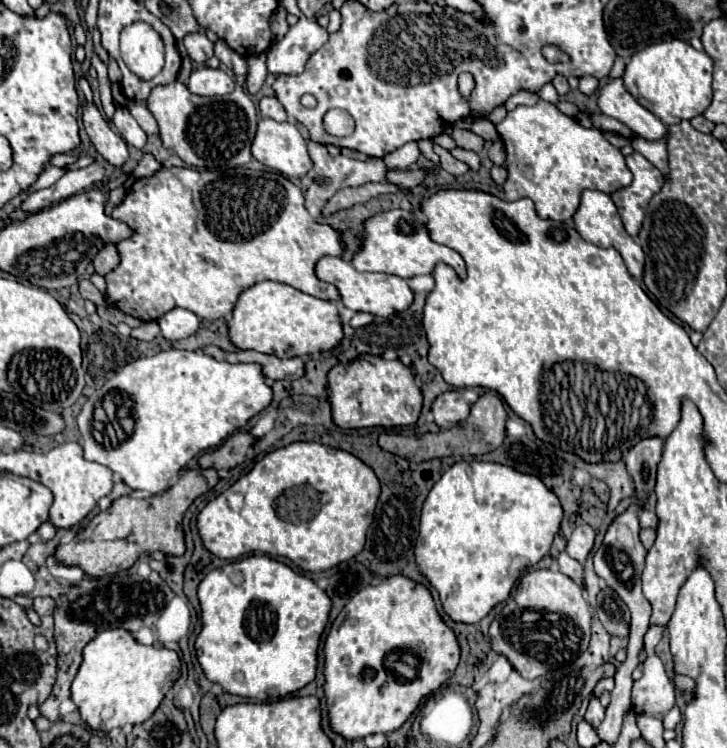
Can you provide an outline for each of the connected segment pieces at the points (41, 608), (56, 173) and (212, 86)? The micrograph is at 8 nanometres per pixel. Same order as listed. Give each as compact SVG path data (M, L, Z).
M36 597L34 599L34 611L40 615L40 625L36 625L36 633L40 633L40 627L54 629L52 611L54 611L54 599L52 597Z
M50 165L50 167L40 175L40 179L38 179L34 185L30 185L30 187L26 189L26 193L32 193L32 191L38 191L38 189L44 189L44 187L54 185L62 175L64 175L64 171L62 171L62 169L58 169L58 167L52 167L52 165Z
M202 67L192 71L188 89L194 95L204 97L224 96L234 91L234 79L228 77L222 69Z

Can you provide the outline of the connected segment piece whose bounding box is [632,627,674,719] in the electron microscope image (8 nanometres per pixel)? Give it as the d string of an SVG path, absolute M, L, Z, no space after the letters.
M662 627L648 629L644 637L644 647L648 651L644 675L634 681L632 689L632 705L634 711L642 711L644 715L652 715L662 719L674 707L674 687L664 673L664 665L654 655L654 647L662 637Z

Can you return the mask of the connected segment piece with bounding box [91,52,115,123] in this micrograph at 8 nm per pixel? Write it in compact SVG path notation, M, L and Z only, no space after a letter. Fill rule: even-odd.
M95 52L91 57L91 65L97 71L97 78L99 81L99 93L103 107L103 111L107 117L107 122L112 122L112 117L115 112L115 105L111 93L111 81L108 77L107 65L103 63Z

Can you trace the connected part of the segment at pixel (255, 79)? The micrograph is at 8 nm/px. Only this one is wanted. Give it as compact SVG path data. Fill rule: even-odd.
M266 53L248 57L248 79L246 79L246 85L248 85L250 93L256 93L262 87L262 83L266 81L266 75L268 75Z

